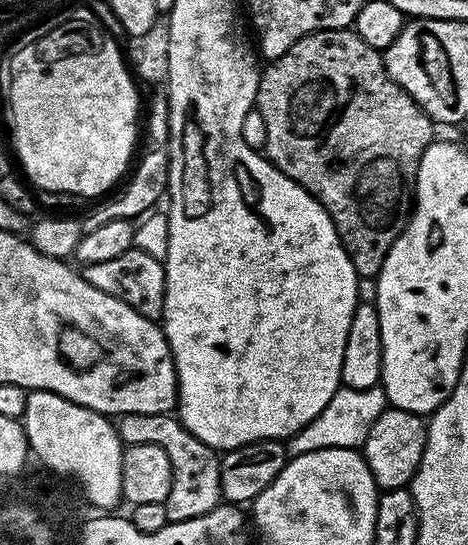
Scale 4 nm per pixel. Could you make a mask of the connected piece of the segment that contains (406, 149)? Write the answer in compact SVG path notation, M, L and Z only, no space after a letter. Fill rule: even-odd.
M329 28L323 32L308 34L304 38L300 38L300 42L293 44L284 54L280 54L280 58L269 61L261 69L258 78L256 111L260 114L260 118L264 118L264 130L266 131L264 155L266 159L271 164L275 164L285 176L292 178L292 182L296 182L301 188L308 190L308 194L312 194L312 198L316 198L316 202L320 202L320 206L324 206L324 210L332 218L332 222L336 226L336 234L359 276L377 277L378 271L384 266L384 258L388 258L388 250L392 250L396 238L400 238L400 234L410 220L414 202L414 183L418 177L420 158L424 154L424 150L428 150L428 146L436 139L436 133L434 133L436 125L430 115L391 78L382 61L382 52L368 46L368 42L364 42L364 38L360 38L357 32L350 28Z

